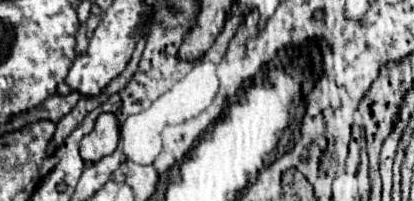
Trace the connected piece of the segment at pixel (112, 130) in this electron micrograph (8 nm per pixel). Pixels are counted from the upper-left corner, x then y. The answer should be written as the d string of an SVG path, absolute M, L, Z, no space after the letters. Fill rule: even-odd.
M104 112L96 118L94 130L82 138L80 156L84 162L96 162L116 150L120 140L120 124L112 112Z

